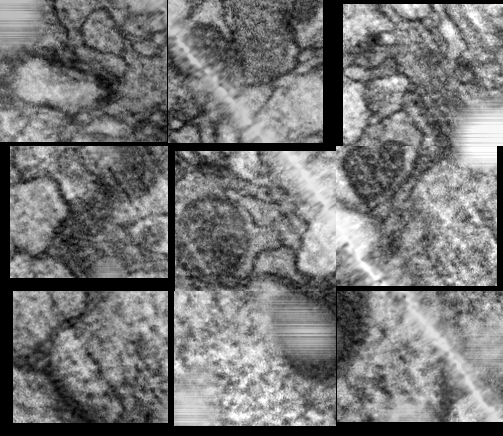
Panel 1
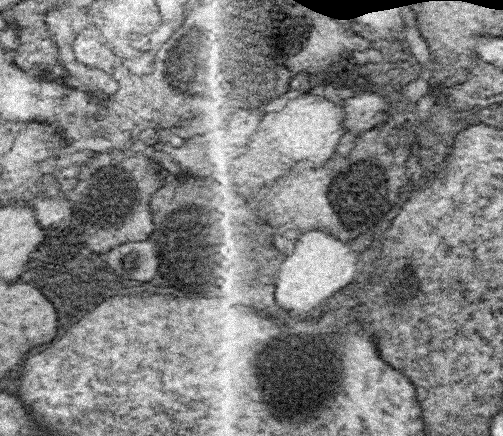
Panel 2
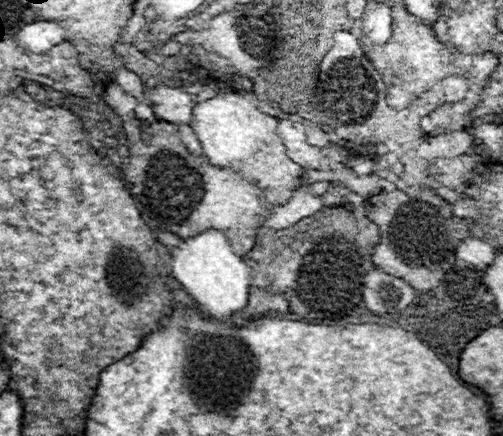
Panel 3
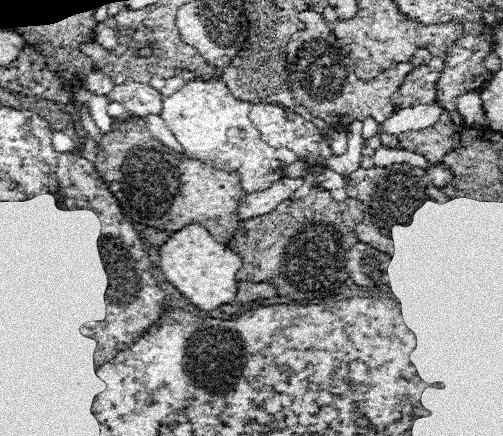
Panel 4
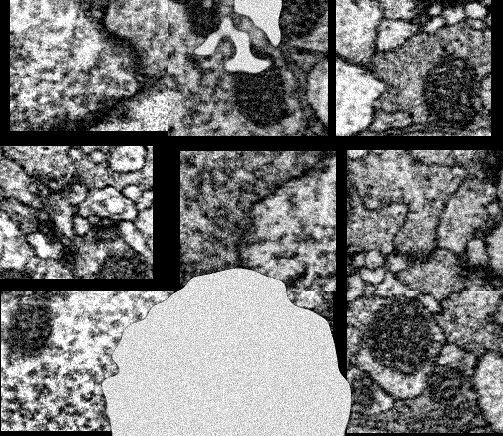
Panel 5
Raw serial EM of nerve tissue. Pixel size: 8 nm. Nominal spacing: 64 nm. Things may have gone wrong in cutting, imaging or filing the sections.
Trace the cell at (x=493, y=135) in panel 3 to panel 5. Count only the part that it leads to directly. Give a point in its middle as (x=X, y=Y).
(x=477, y=253)

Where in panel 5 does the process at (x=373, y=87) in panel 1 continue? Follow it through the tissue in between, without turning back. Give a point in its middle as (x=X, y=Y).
(x=108, y=203)

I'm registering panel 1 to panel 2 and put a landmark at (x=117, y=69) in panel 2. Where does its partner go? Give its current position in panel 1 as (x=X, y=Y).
(x=126, y=52)

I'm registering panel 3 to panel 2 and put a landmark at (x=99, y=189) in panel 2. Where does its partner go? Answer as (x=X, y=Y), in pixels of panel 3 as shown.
(x=429, y=225)

